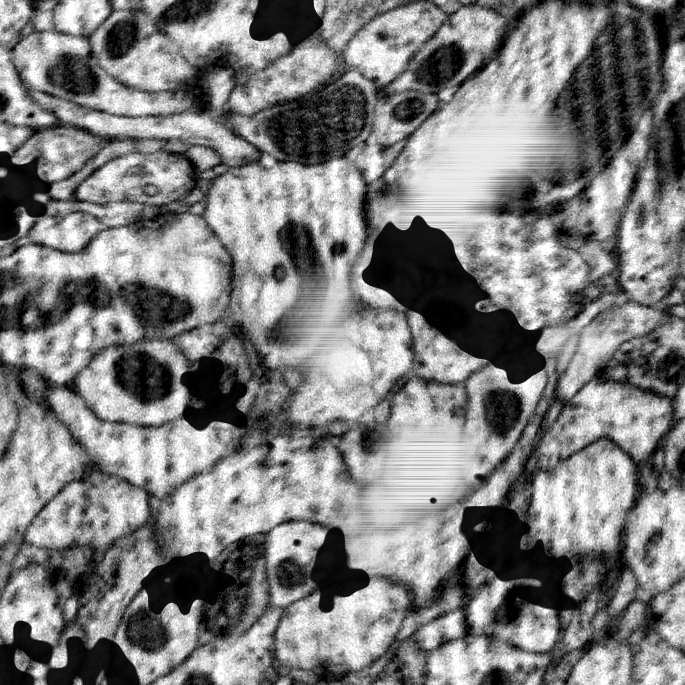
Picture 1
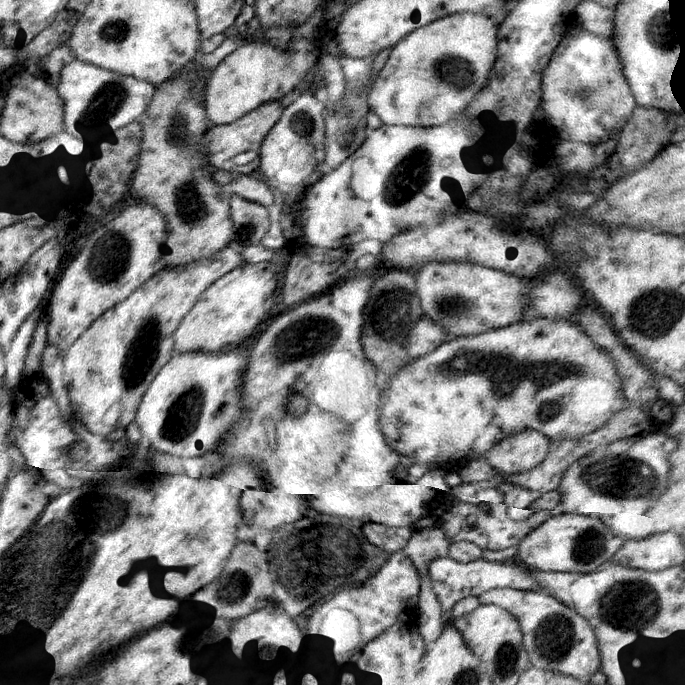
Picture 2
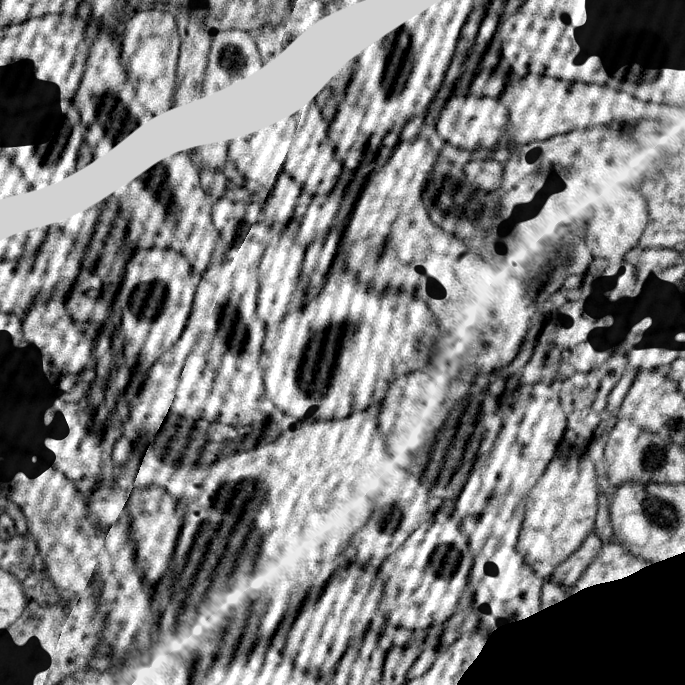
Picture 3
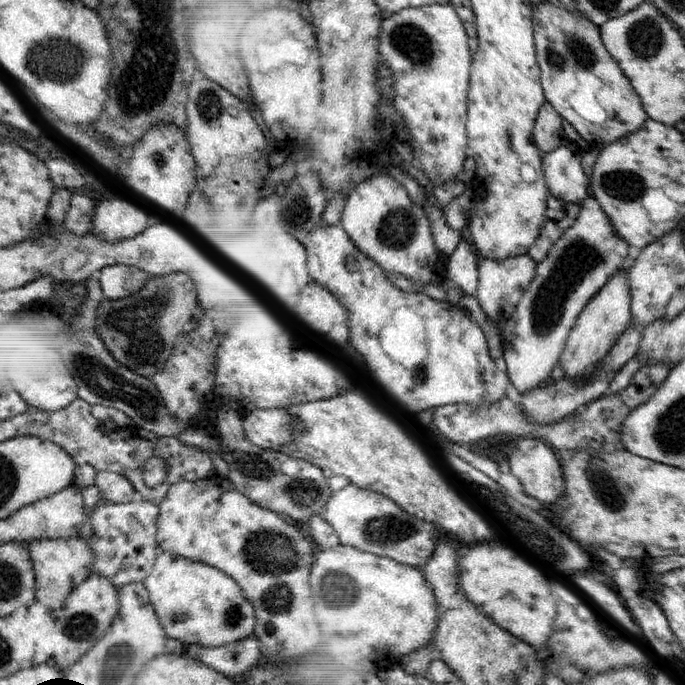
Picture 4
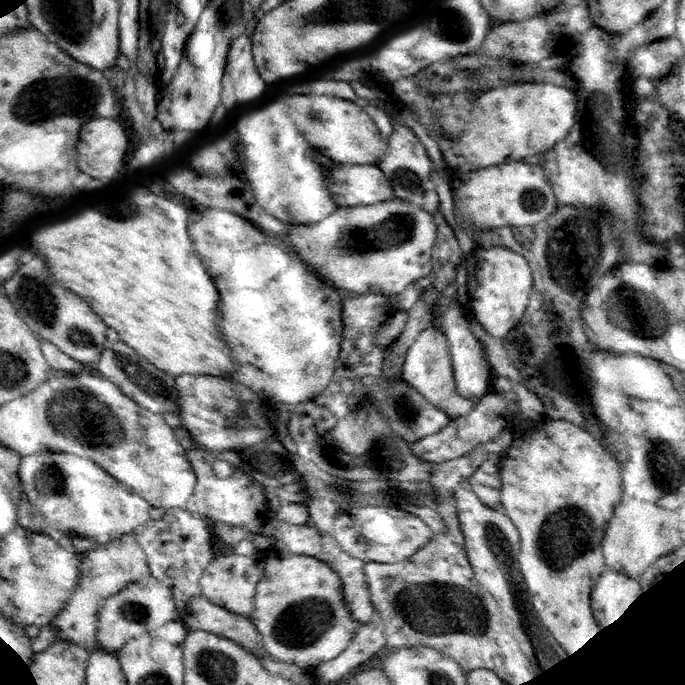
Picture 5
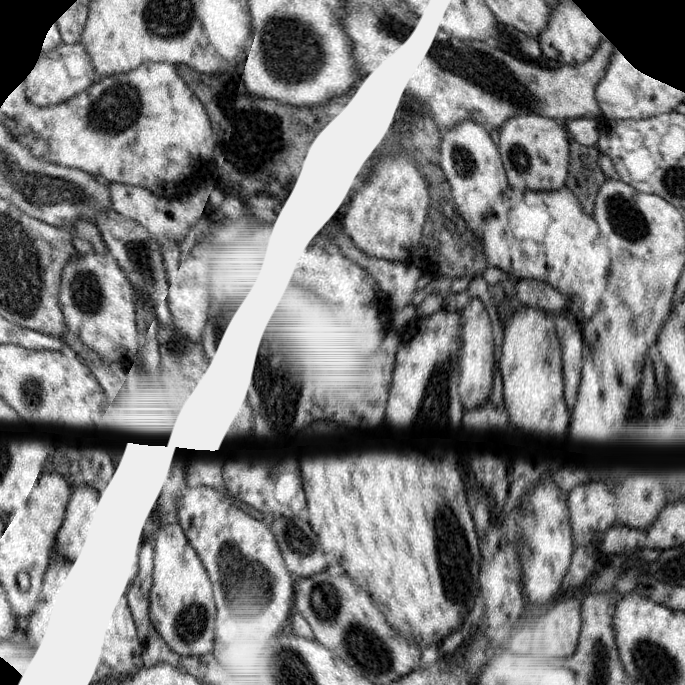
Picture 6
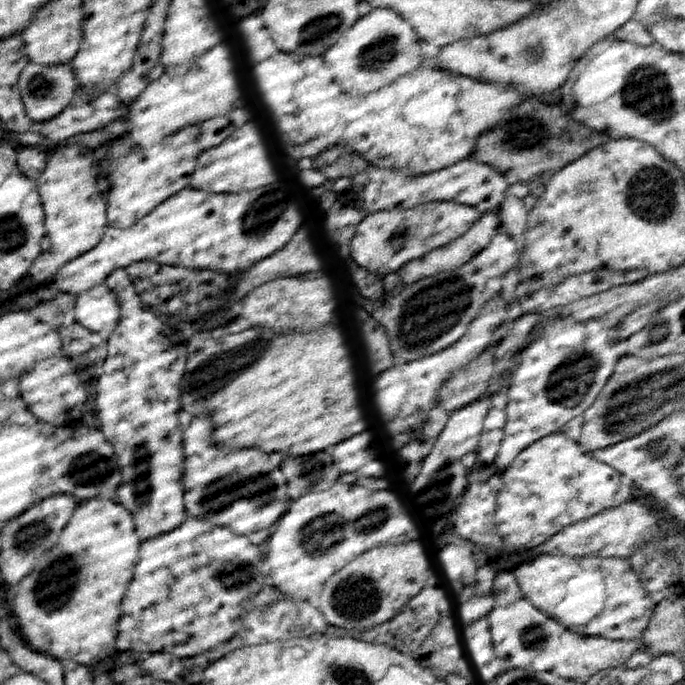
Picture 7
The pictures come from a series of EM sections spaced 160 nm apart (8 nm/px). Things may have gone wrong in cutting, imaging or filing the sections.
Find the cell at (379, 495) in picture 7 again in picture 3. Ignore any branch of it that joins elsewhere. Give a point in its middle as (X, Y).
(506, 589)

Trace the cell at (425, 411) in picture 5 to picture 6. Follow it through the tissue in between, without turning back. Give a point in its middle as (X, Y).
(284, 388)

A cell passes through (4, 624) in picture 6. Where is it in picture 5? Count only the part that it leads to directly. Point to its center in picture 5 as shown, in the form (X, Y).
(57, 673)

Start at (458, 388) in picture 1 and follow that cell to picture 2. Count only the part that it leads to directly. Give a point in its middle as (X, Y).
(173, 177)

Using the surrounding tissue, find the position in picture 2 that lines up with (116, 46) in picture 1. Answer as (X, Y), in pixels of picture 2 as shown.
(505, 661)

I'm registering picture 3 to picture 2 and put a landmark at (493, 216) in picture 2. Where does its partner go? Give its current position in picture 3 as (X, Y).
(473, 54)

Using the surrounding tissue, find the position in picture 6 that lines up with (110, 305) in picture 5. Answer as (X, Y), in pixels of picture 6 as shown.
(362, 584)

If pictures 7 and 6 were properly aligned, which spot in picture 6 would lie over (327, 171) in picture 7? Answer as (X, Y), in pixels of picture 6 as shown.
(448, 267)

